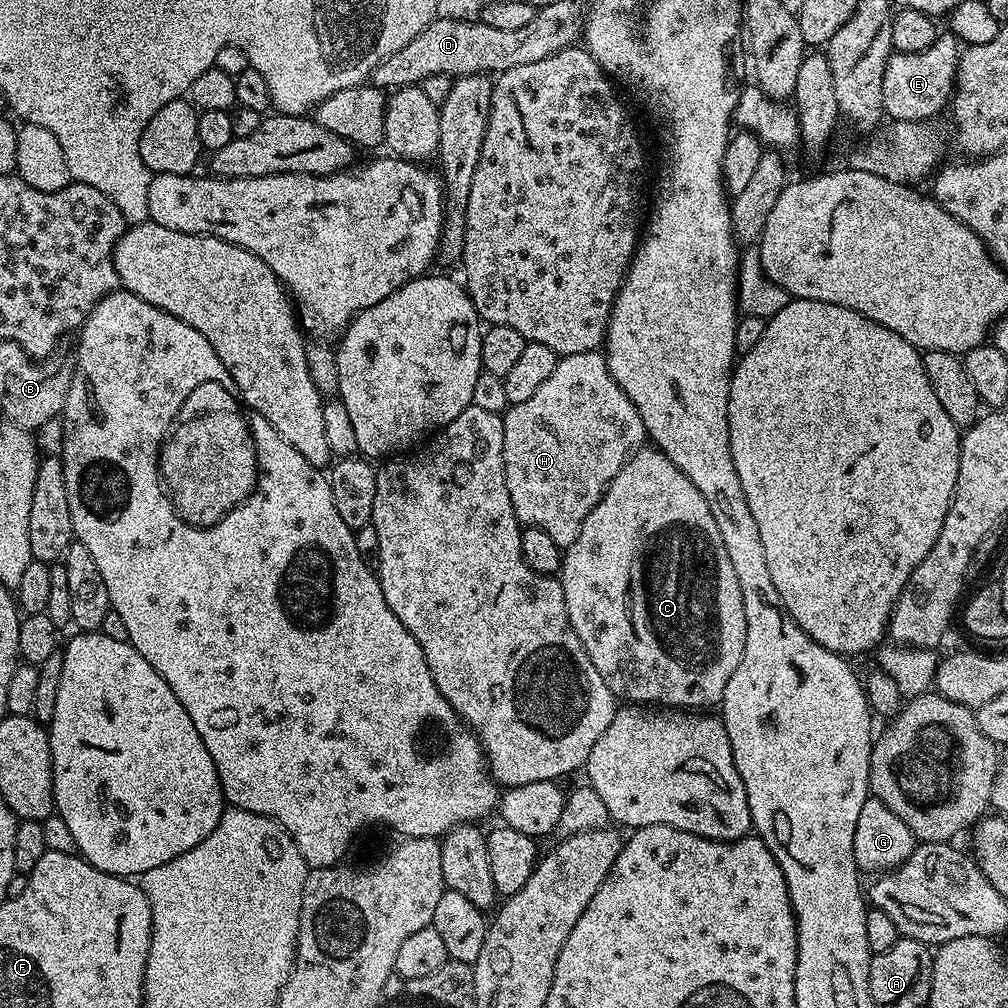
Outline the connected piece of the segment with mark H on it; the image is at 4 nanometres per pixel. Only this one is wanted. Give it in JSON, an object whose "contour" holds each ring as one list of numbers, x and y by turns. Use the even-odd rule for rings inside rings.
{"contour":[[600,350,559,357,554,366,554,374,550,374,550,378,546,378,546,382,542,382,542,386,538,386,537,392,532,397,526,398,526,402,508,404,506,410,508,412,503,413,502,458,506,474,506,490,510,490,510,502,514,506,514,514,521,526,546,530,546,534,550,534,550,538,554,538,554,542,558,542,561,550,566,549,578,538,586,514,590,514,590,510,594,510,594,506,600,501,604,491,608,489,608,483,615,478,618,470,622,470,622,466,627,464,629,456,645,443,646,433,642,418,638,414,634,402,622,390,622,386,618,386,618,382,614,382,608,369,607,359]]}

